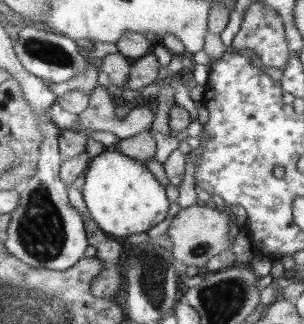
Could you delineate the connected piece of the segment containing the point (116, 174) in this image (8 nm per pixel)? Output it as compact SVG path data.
M104 150L89 162L83 174L83 197L89 216L103 232L122 239L133 233L146 233L167 218L170 208L166 190L144 162L119 152Z

